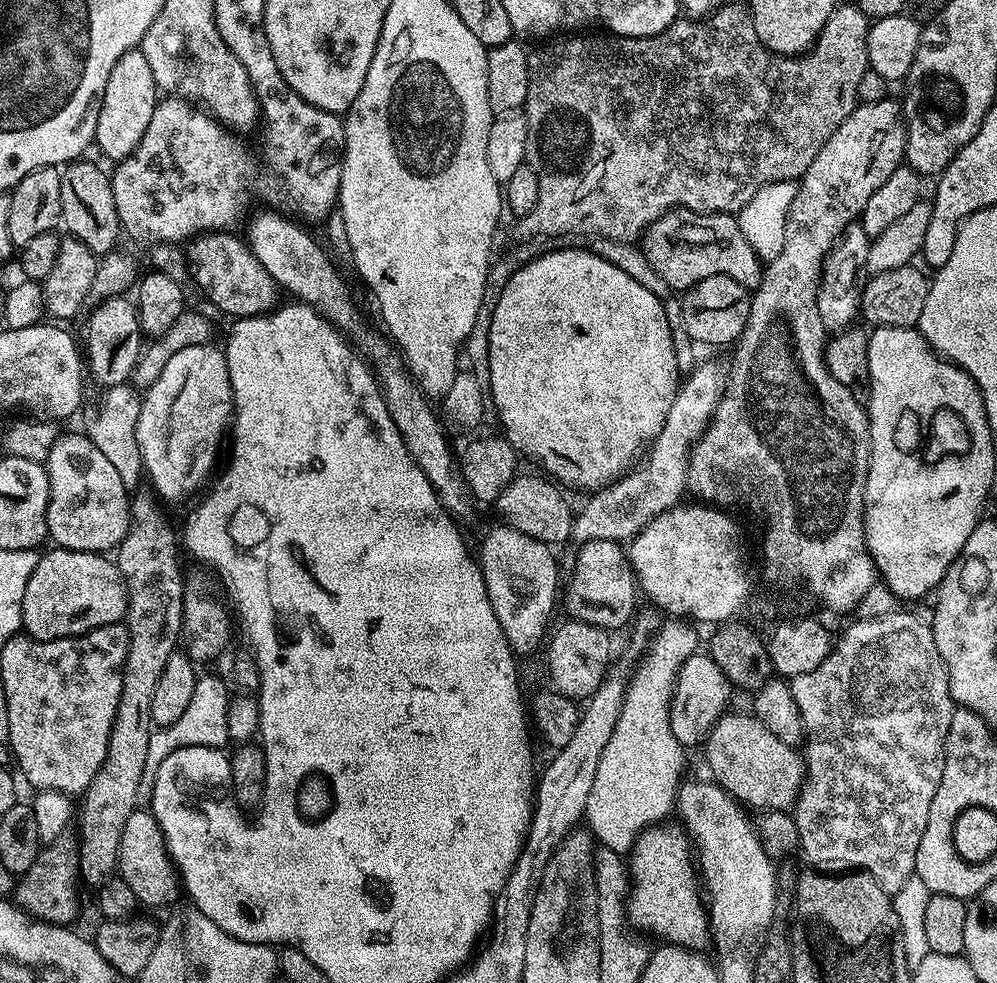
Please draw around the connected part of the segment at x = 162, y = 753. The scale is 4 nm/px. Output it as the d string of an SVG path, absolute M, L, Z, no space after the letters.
M201 675L194 686L194 694L190 697L190 706L186 706L186 710L180 717L170 722L170 726L153 727L150 734L150 747L146 750L146 770L142 770L141 797L151 797L158 766L162 766L164 759L174 754L174 750L190 746L223 749L229 743L226 714L230 703L230 697L228 697L230 688L225 681L224 684L216 676Z

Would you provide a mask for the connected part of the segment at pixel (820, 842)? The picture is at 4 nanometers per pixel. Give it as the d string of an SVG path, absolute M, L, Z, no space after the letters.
M890 610L882 618L856 620L844 632L840 641L831 645L828 656L810 674L791 677L790 687L794 702L798 702L800 717L804 723L804 743L802 759L805 776L803 786L792 808L792 817L798 826L801 855L814 868L827 868L830 864L844 864L843 867L868 872L886 892L893 896L914 874L917 847L921 845L925 833L927 817L936 789L941 784L942 770L945 769L945 738L950 730L950 718L954 711L954 701L950 694L948 671L934 646L931 623L919 620L908 612Z

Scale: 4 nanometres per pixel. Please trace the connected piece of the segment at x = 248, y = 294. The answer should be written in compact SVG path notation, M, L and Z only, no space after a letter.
M211 230L191 237L186 244L188 274L191 283L200 287L201 297L218 308L225 317L263 316L277 307L278 285L258 262L243 239L231 236L228 230Z

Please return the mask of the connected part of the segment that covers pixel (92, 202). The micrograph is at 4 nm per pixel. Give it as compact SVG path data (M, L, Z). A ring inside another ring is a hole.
M88 158L69 163L60 173L62 182L62 210L60 224L73 240L80 240L97 254L113 251L117 247L116 239L122 236L118 210L114 206L114 190L107 171L103 172Z

